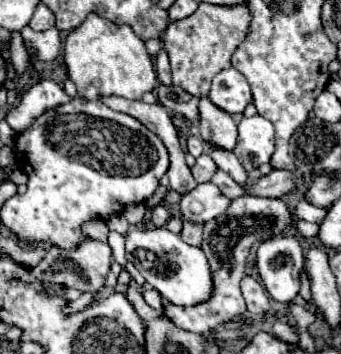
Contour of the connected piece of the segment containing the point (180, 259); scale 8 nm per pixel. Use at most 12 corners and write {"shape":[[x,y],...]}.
{"shape":[[131,228],[125,258],[177,306],[211,296],[201,248]]}

